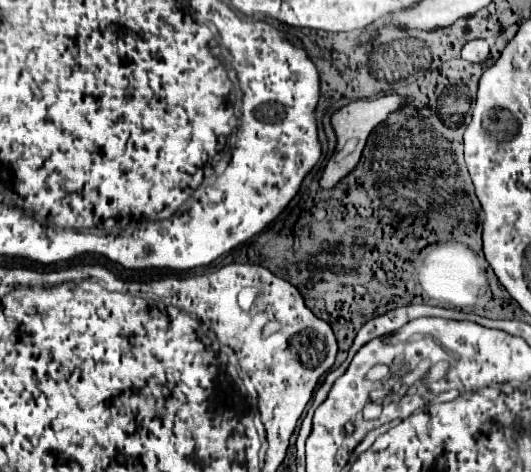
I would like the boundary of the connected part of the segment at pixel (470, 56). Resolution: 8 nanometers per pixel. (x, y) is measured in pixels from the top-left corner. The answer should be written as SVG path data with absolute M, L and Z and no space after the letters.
M479 38L467 42L461 50L461 58L469 60L469 62L483 62L487 56L489 56L489 44Z

